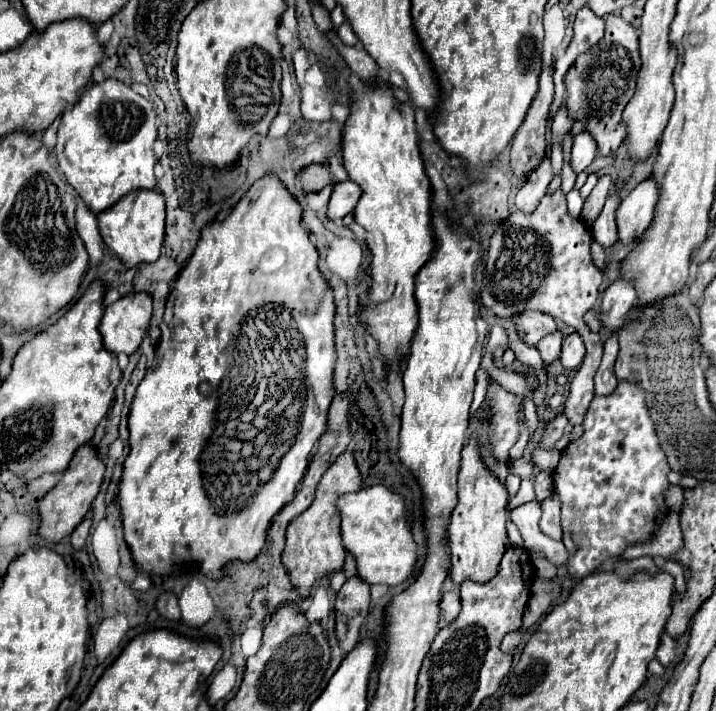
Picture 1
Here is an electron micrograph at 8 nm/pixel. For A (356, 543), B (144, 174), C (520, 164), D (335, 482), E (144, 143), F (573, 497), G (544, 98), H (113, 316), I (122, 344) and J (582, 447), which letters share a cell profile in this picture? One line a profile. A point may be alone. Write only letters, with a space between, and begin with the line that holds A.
A
B E
C G
D
F J
H I

